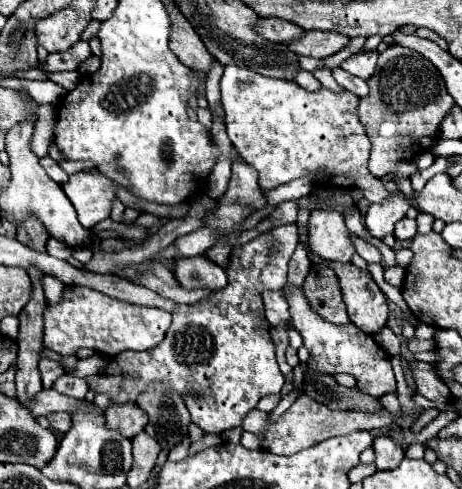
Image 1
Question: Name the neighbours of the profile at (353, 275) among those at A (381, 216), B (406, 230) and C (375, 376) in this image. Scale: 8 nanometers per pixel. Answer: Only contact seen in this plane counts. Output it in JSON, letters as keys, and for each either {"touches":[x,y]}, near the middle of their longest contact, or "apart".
{"A":"apart","B":"apart","C":{"touches":[360,330]}}

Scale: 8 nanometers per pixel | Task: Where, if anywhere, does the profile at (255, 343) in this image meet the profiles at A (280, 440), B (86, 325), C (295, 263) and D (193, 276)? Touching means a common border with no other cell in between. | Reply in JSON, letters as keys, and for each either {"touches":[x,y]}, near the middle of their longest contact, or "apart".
{"A":{"touches":[246,415]},"B":{"touches":[147,349]},"C":{"touches":[288,263]},"D":{"touches":[226,284]}}

